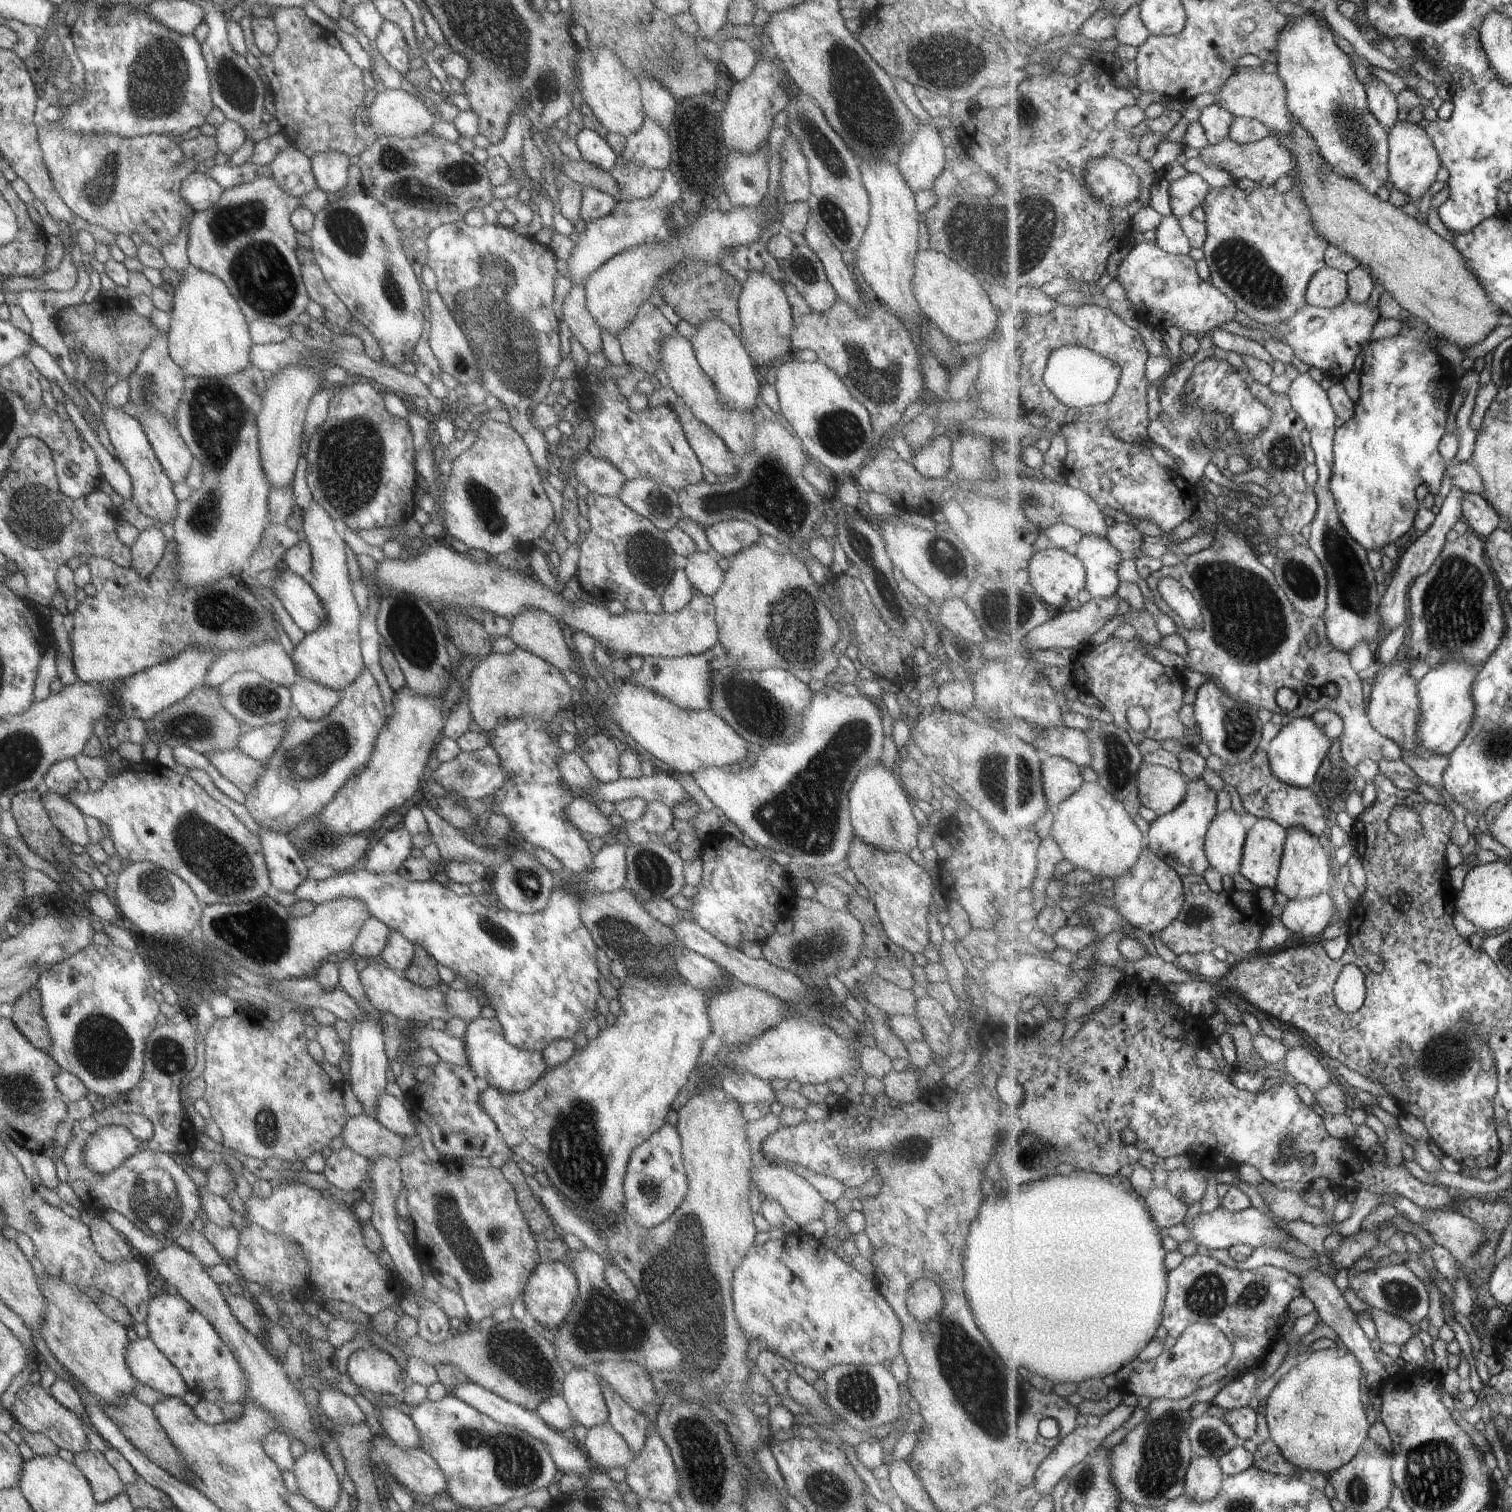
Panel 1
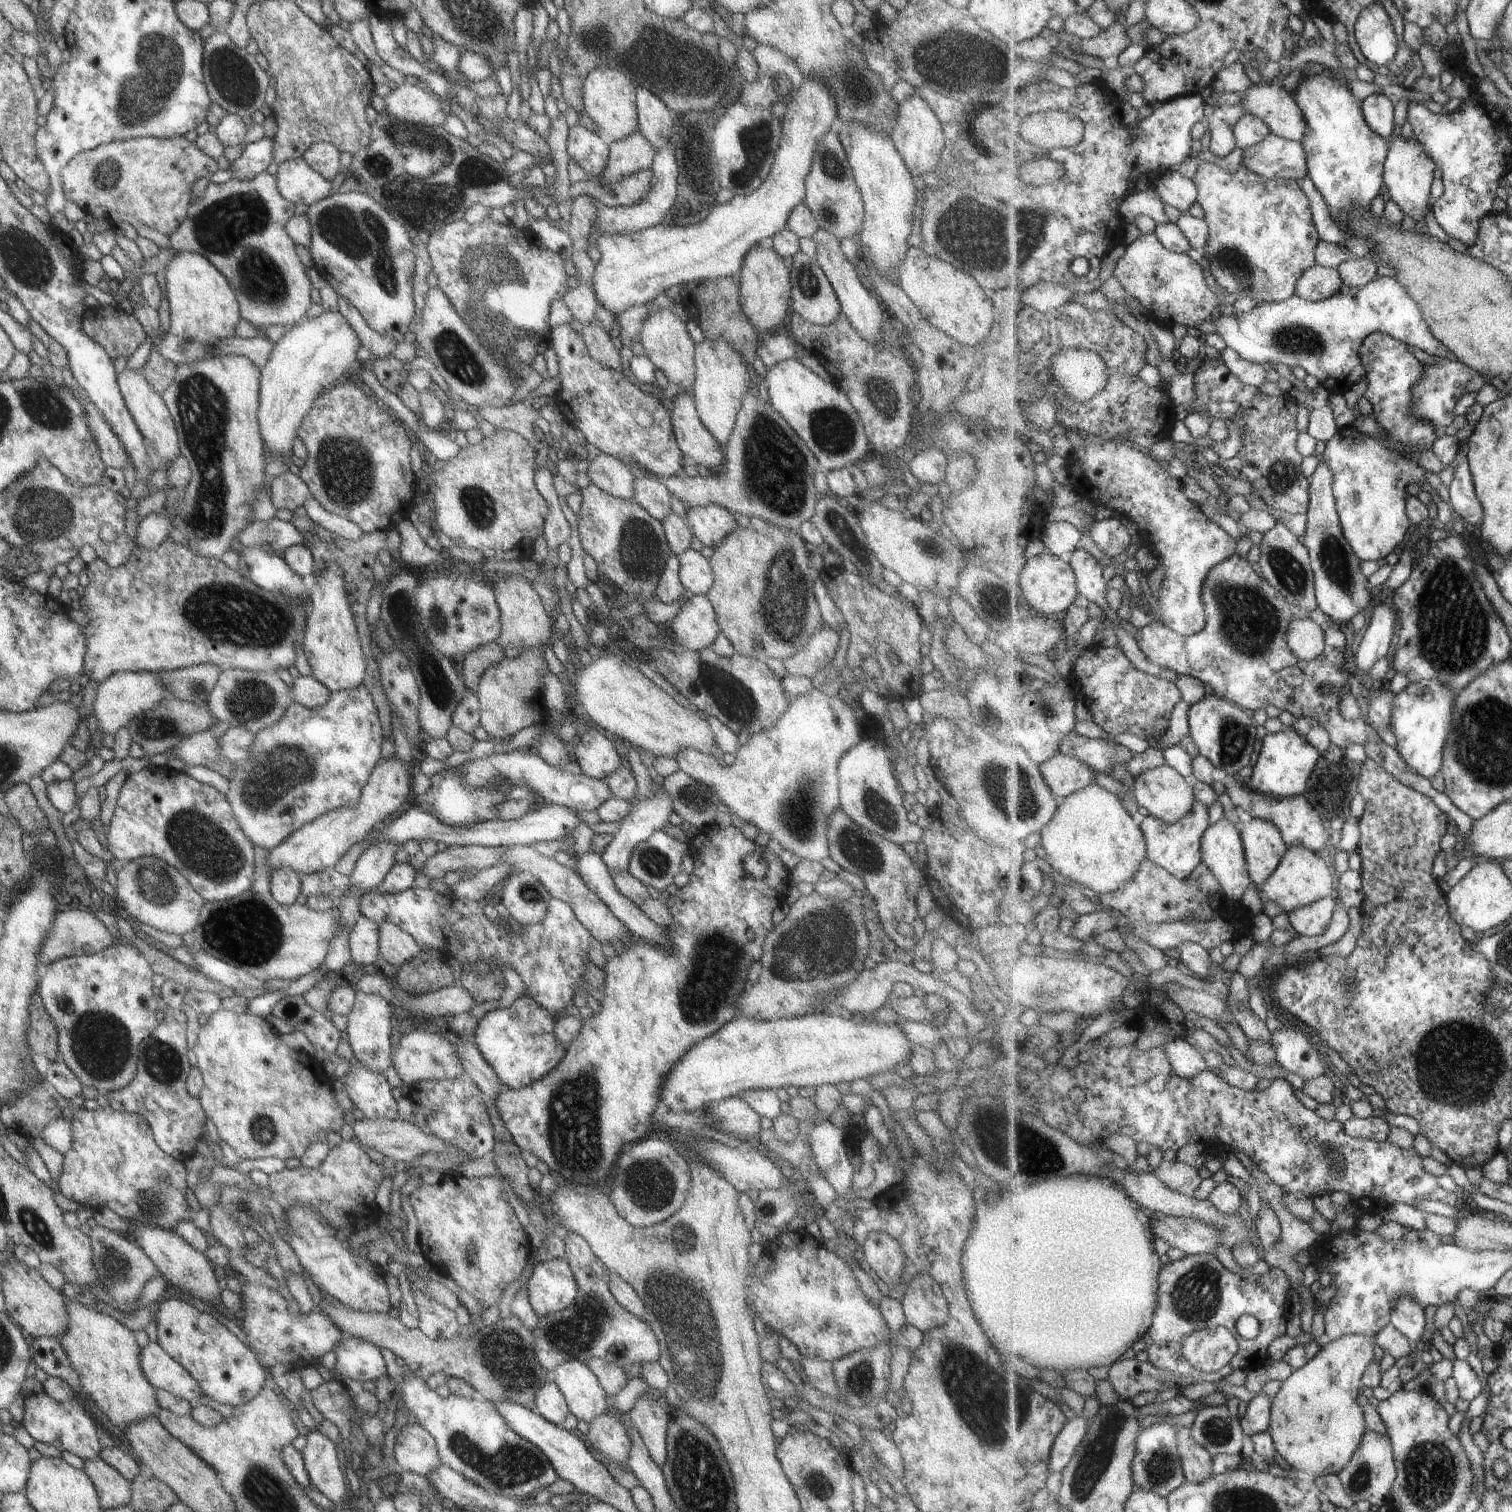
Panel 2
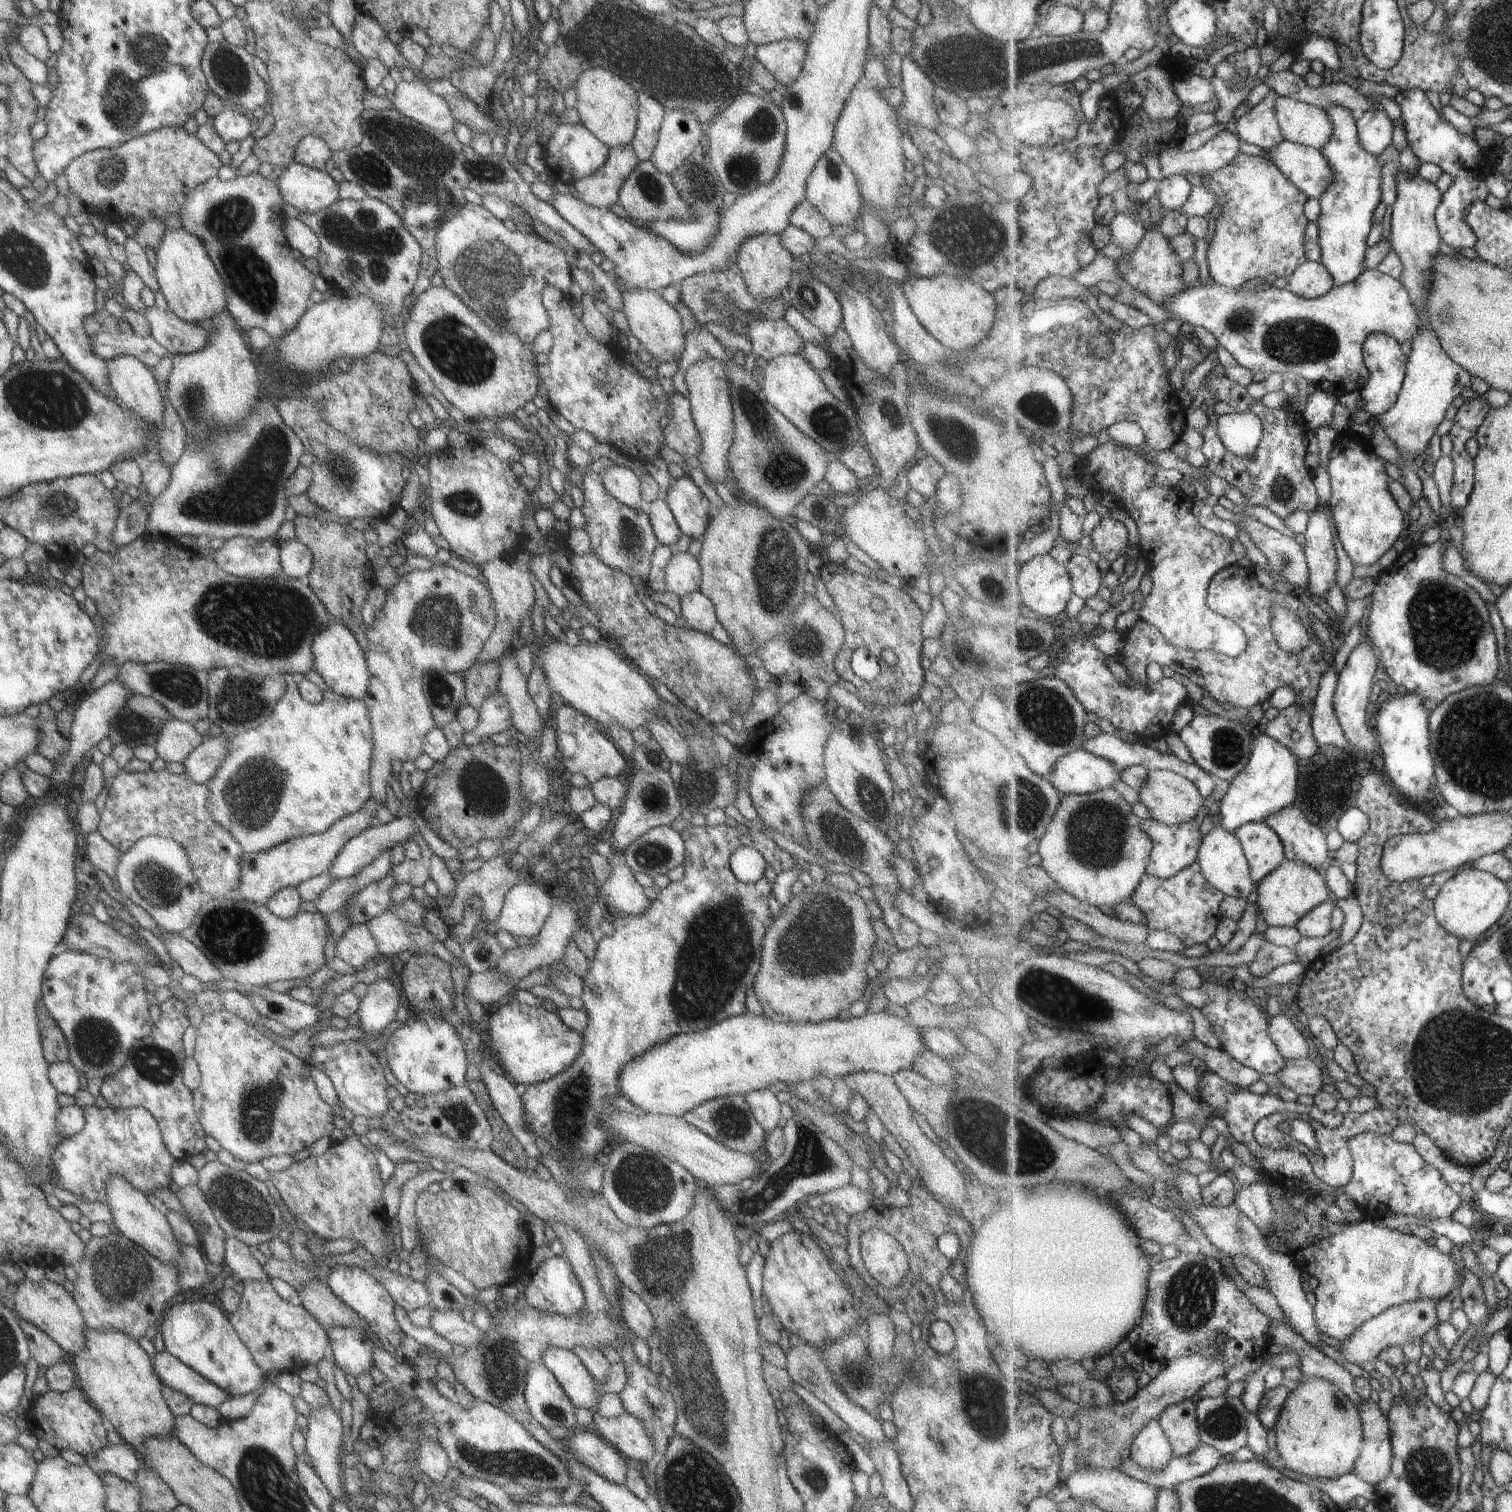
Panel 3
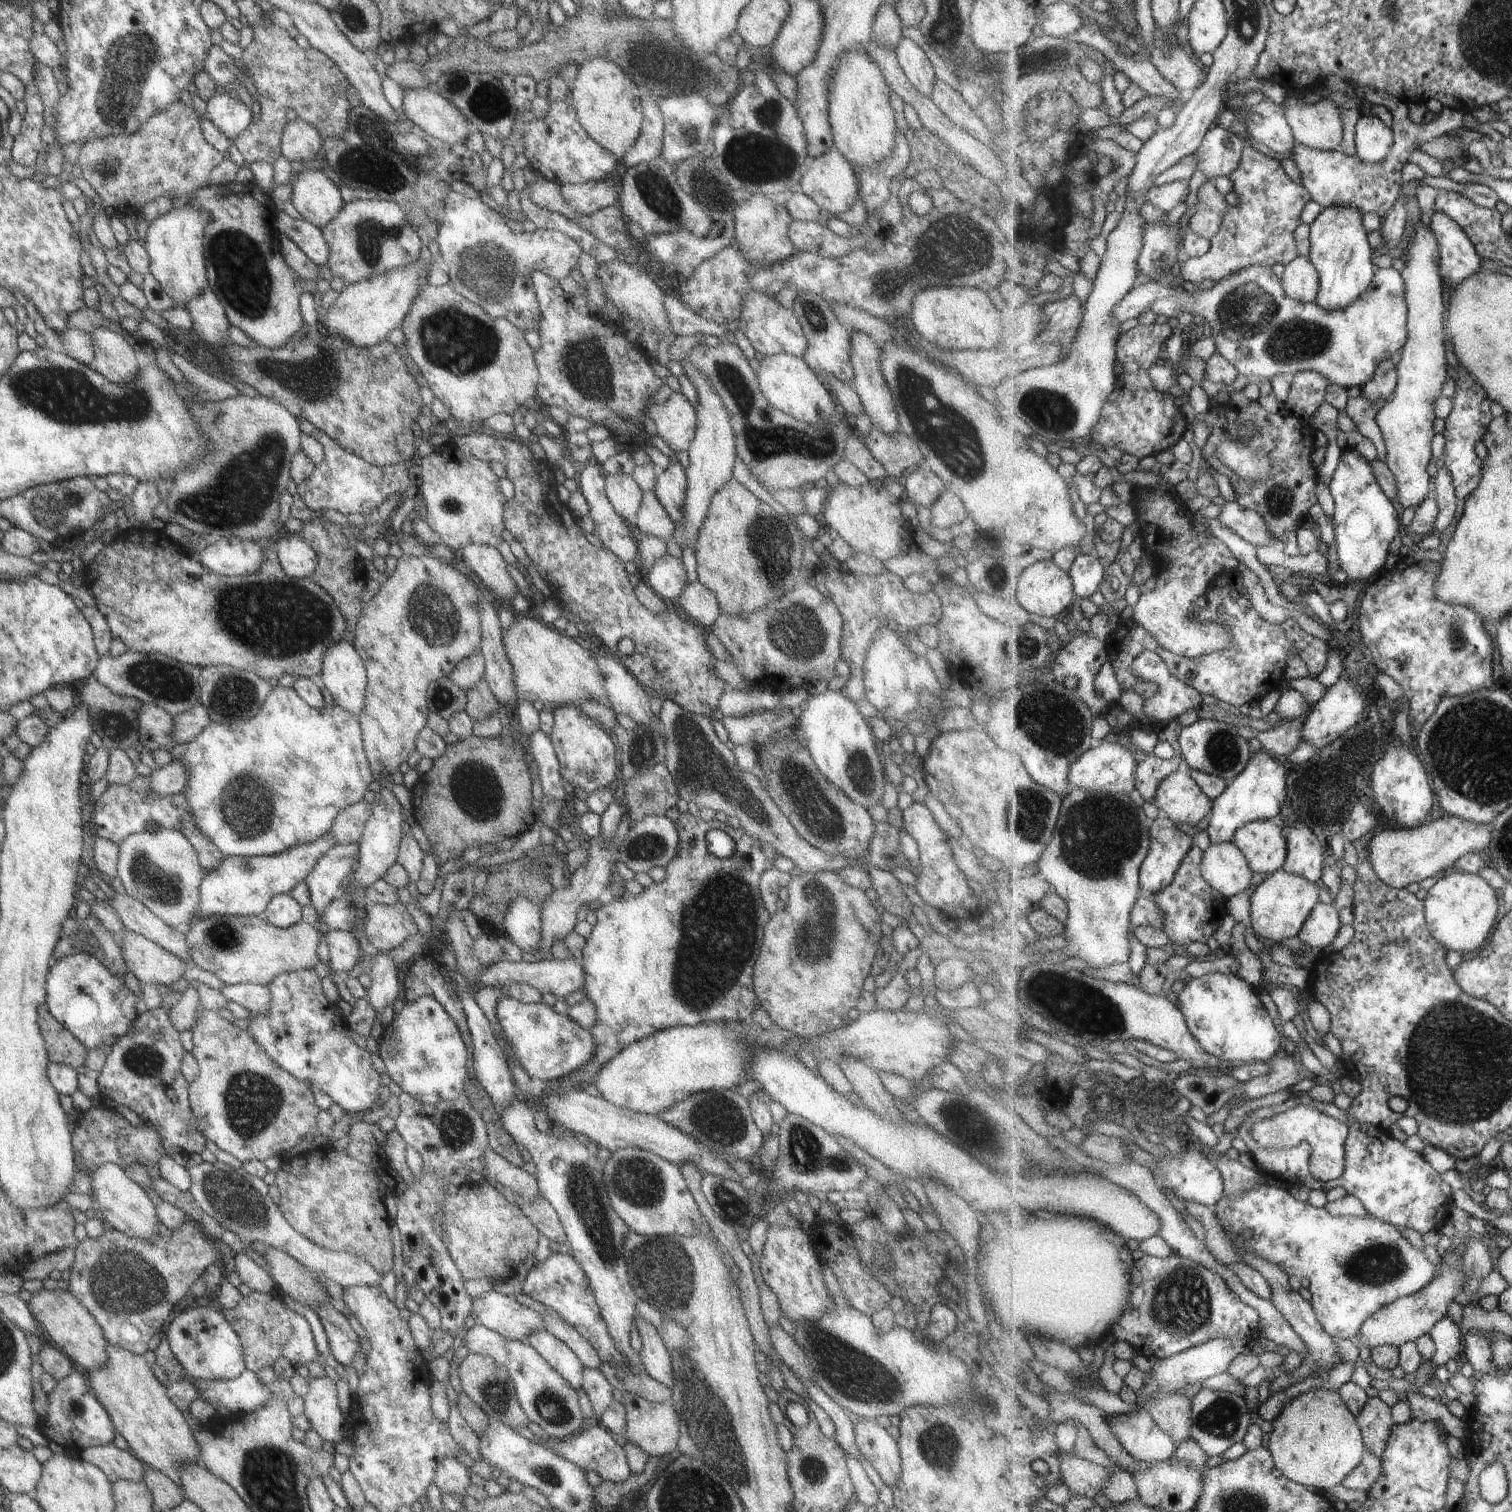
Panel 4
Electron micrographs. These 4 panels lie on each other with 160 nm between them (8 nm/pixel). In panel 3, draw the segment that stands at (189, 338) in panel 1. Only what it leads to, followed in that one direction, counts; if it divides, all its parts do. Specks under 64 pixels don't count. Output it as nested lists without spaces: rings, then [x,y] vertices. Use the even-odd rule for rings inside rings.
[[[181,227],[167,230],[162,233],[154,248],[154,254],[153,274],[158,290],[166,300],[168,311],[183,322],[193,324],[205,318],[213,319],[220,313],[226,312],[224,284],[200,240]],[[133,332],[100,333],[91,335],[89,338],[92,351],[103,360],[119,355],[131,355],[149,368],[163,356],[173,357],[165,347],[159,345],[151,337],[140,337]]]

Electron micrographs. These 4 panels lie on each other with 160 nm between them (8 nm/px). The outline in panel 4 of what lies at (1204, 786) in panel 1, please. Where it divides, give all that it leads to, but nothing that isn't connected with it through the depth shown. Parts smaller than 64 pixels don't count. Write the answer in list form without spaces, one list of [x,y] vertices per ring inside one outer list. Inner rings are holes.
[[[1159,815],[1150,828],[1150,849],[1140,870],[1144,896],[1169,886],[1184,858],[1195,846],[1192,833],[1183,833],[1169,817]]]

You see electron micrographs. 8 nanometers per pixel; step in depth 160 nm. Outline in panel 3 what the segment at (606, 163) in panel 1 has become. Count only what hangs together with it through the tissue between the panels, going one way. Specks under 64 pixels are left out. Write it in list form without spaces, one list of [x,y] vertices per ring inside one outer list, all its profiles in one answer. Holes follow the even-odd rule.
[[[557,123],[554,131],[539,145],[546,166],[543,178],[566,185],[595,172],[605,162],[608,153],[608,146],[597,140],[581,123]]]

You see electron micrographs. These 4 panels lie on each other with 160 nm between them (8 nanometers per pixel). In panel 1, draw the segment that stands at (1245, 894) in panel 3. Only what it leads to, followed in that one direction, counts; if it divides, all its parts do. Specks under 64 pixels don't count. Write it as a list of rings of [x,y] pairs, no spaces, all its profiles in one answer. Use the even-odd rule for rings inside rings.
[[[1231,809],[1219,814],[1206,836],[1205,852],[1211,868],[1221,877],[1240,874],[1243,844],[1247,840],[1247,828],[1243,826],[1241,814]]]

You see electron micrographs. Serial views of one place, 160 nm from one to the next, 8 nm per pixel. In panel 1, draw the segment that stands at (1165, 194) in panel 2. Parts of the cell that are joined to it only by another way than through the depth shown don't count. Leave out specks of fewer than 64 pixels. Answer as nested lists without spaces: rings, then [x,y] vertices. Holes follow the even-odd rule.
[[[1189,173],[1170,185],[1172,215],[1179,219],[1190,216],[1195,208],[1202,208],[1211,186],[1199,174]]]

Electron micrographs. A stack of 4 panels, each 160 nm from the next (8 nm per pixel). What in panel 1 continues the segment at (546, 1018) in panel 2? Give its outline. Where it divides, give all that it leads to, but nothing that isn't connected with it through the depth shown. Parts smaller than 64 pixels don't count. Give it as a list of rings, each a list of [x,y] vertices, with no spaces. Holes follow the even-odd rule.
[[[476,1017],[467,1023],[464,1033],[465,1056],[469,1069],[475,1076],[485,1080],[488,1087],[502,1092],[522,1092],[536,1082],[545,1072],[541,1050],[521,1050],[510,1046],[503,1039],[501,1026],[495,1018]]]

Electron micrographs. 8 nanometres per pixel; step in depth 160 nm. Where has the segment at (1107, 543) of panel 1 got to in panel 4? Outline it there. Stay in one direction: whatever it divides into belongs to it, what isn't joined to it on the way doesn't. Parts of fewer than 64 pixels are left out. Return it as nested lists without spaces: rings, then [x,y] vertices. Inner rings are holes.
[[[1097,553],[1079,555],[1071,565],[1068,573],[1072,576],[1076,596],[1091,598],[1100,590],[1105,576],[1106,567],[1097,558]]]

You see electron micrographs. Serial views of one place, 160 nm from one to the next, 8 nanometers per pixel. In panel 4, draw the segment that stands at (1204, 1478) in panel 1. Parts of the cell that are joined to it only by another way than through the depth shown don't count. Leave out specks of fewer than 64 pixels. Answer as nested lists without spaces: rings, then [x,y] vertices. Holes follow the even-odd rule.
[[[1160,1395],[1148,1409],[1155,1422],[1178,1445],[1192,1436],[1192,1400],[1184,1395]]]

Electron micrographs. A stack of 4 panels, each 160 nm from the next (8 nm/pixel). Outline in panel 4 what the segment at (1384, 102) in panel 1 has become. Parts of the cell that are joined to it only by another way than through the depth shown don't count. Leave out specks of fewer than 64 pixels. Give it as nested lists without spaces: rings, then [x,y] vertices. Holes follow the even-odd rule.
[[[1364,112],[1356,126],[1357,157],[1366,163],[1379,163],[1391,152],[1394,129],[1383,120]]]

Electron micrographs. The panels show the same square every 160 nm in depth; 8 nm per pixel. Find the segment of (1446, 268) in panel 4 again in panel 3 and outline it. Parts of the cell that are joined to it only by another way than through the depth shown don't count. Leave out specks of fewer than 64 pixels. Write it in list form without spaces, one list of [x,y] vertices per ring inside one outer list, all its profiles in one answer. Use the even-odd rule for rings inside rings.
[[[1421,89],[1399,91],[1395,100],[1401,110],[1401,120],[1404,122],[1408,144],[1414,154],[1423,162],[1431,162],[1439,166],[1443,173],[1452,176],[1453,184],[1443,193],[1441,204],[1436,210],[1436,221],[1440,228],[1442,240],[1451,247],[1475,248],[1478,236],[1468,223],[1468,210],[1473,203],[1484,201],[1491,191],[1488,187],[1488,178],[1481,170],[1485,164],[1485,150],[1479,146],[1475,136],[1459,132],[1449,120],[1429,102],[1427,94]]]

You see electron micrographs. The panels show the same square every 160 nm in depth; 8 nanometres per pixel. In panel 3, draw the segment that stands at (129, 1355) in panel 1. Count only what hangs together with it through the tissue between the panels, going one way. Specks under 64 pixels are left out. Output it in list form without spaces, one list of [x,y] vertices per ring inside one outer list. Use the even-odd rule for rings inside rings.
[[[165,1350],[156,1352],[150,1359],[153,1374],[161,1384],[184,1394],[193,1403],[216,1407],[229,1398],[225,1391],[205,1380]]]

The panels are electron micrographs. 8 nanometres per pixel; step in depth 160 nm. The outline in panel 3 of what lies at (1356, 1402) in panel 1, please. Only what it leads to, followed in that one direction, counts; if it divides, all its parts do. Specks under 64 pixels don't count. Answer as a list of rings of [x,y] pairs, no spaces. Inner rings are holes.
[[[1418,1300],[1414,1303],[1402,1304],[1401,1306],[1391,1307],[1382,1312],[1379,1316],[1368,1320],[1362,1324],[1351,1338],[1340,1341],[1340,1347],[1337,1349],[1342,1354],[1345,1361],[1358,1364],[1359,1361],[1371,1361],[1378,1356],[1388,1346],[1401,1345],[1406,1342],[1425,1336],[1433,1326],[1439,1326],[1437,1318],[1437,1302],[1430,1300]],[[1303,1377],[1302,1381],[1290,1388],[1279,1420],[1275,1425],[1277,1446],[1284,1464],[1294,1471],[1319,1476],[1319,1478],[1337,1478],[1351,1473],[1358,1463],[1364,1449],[1364,1421],[1359,1407],[1344,1393],[1344,1390],[1325,1377]]]

